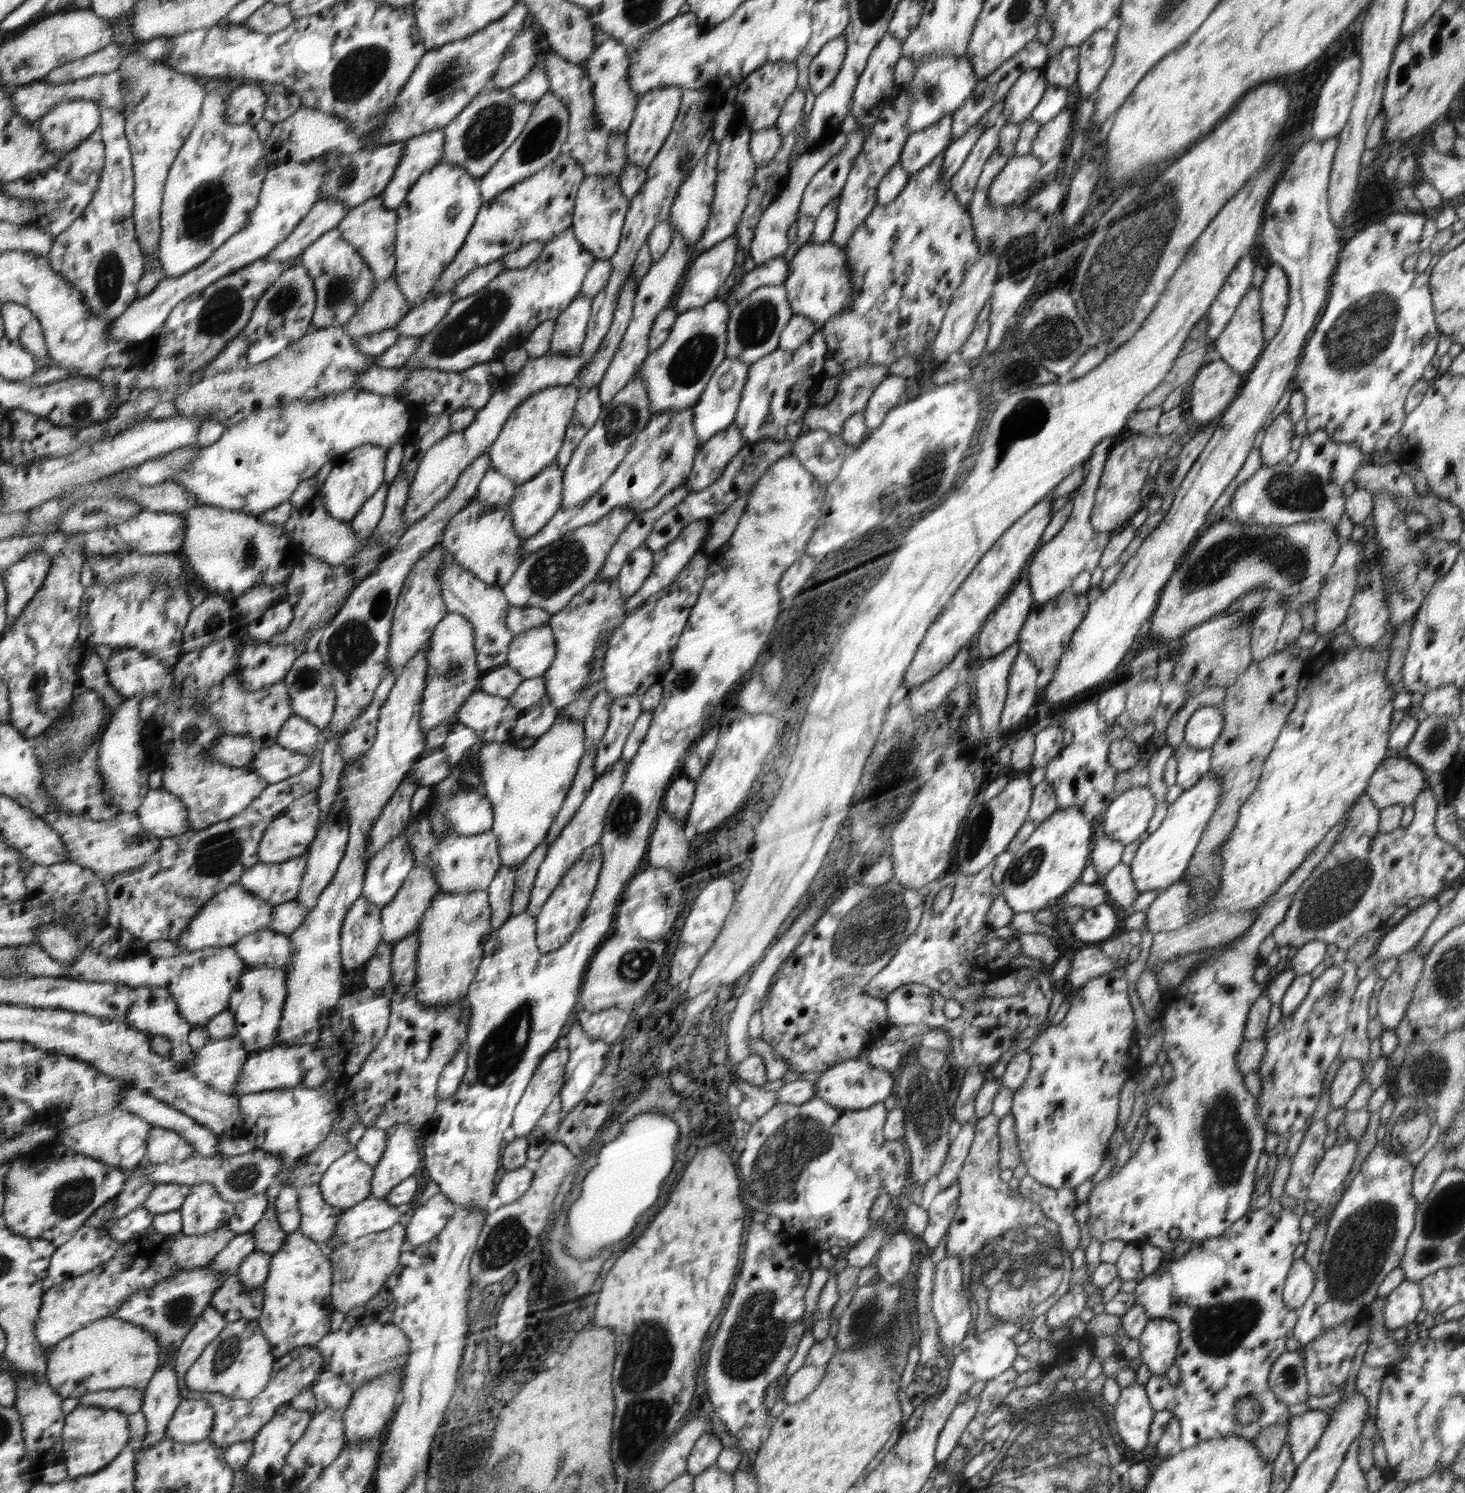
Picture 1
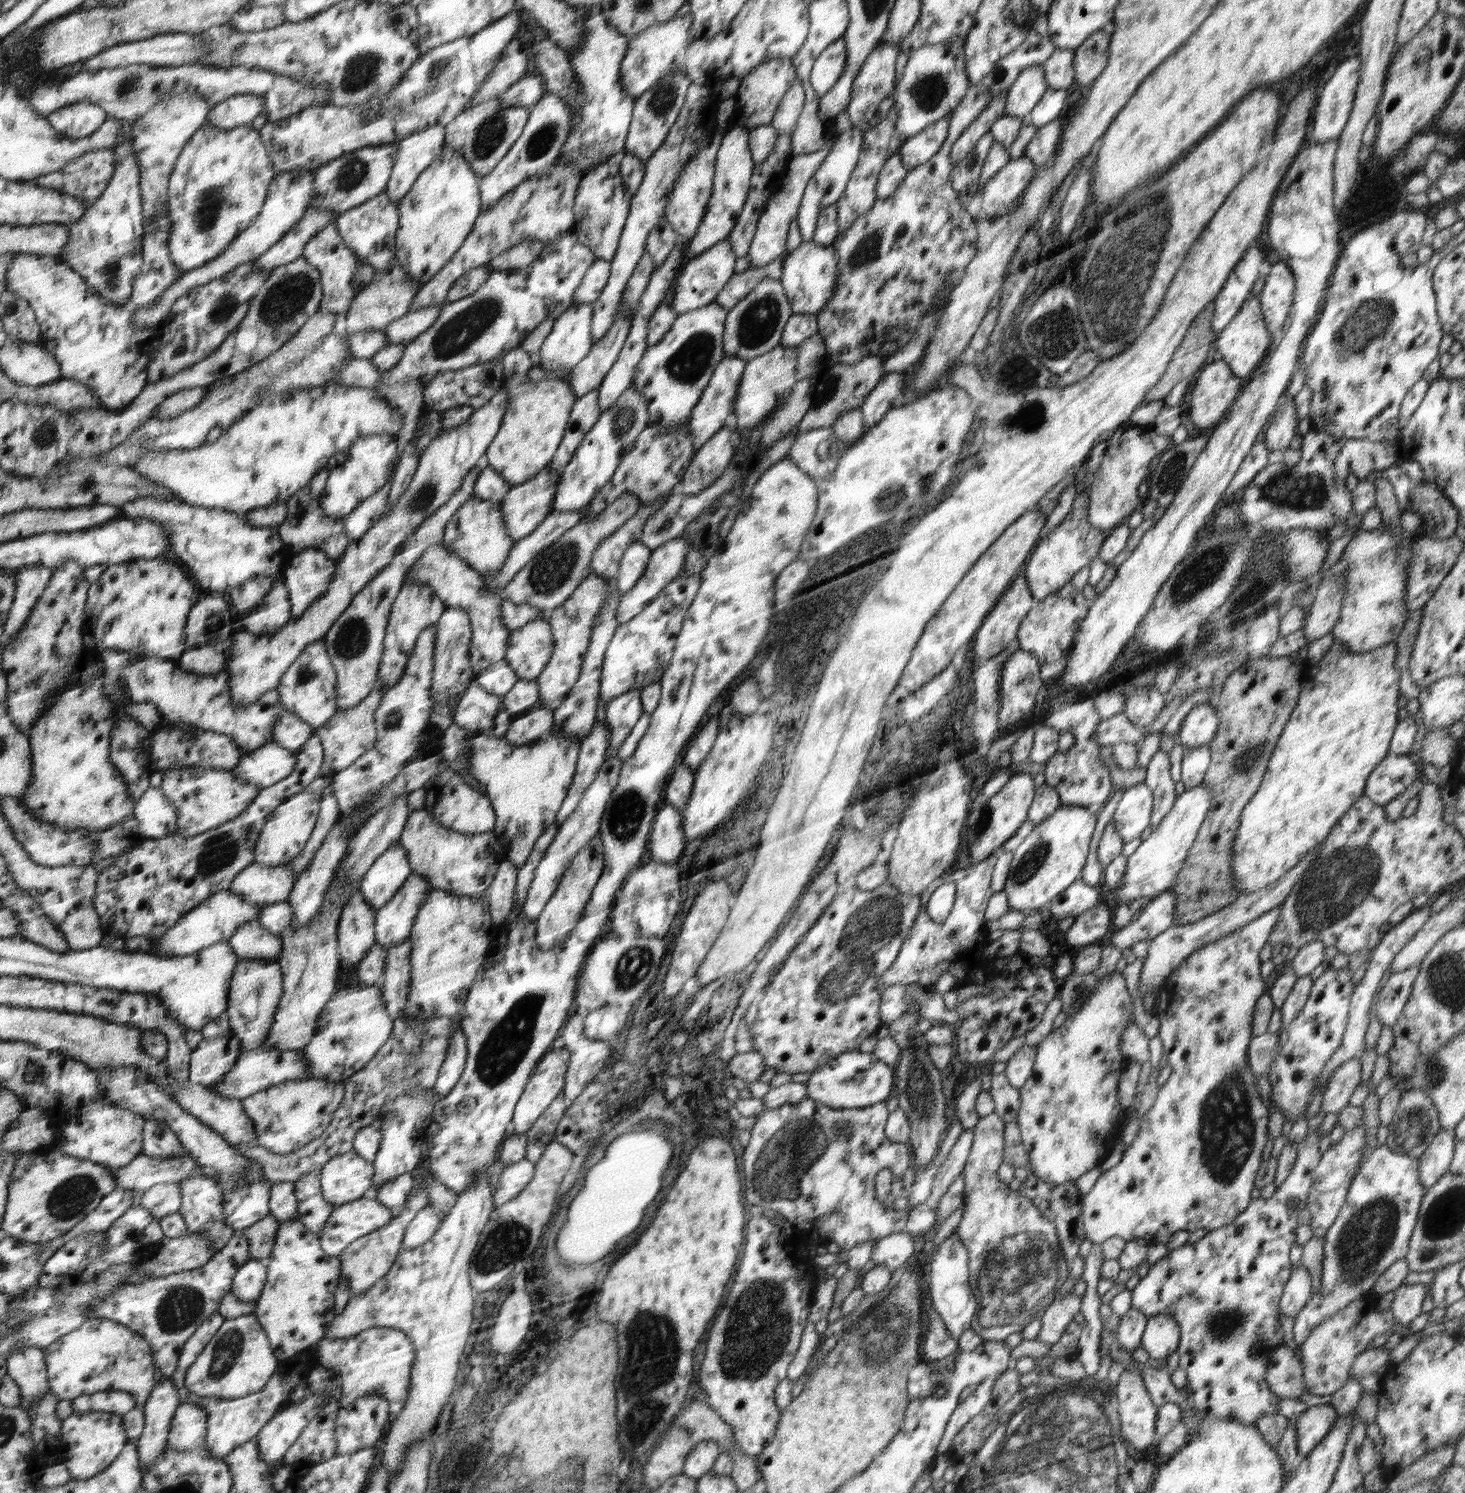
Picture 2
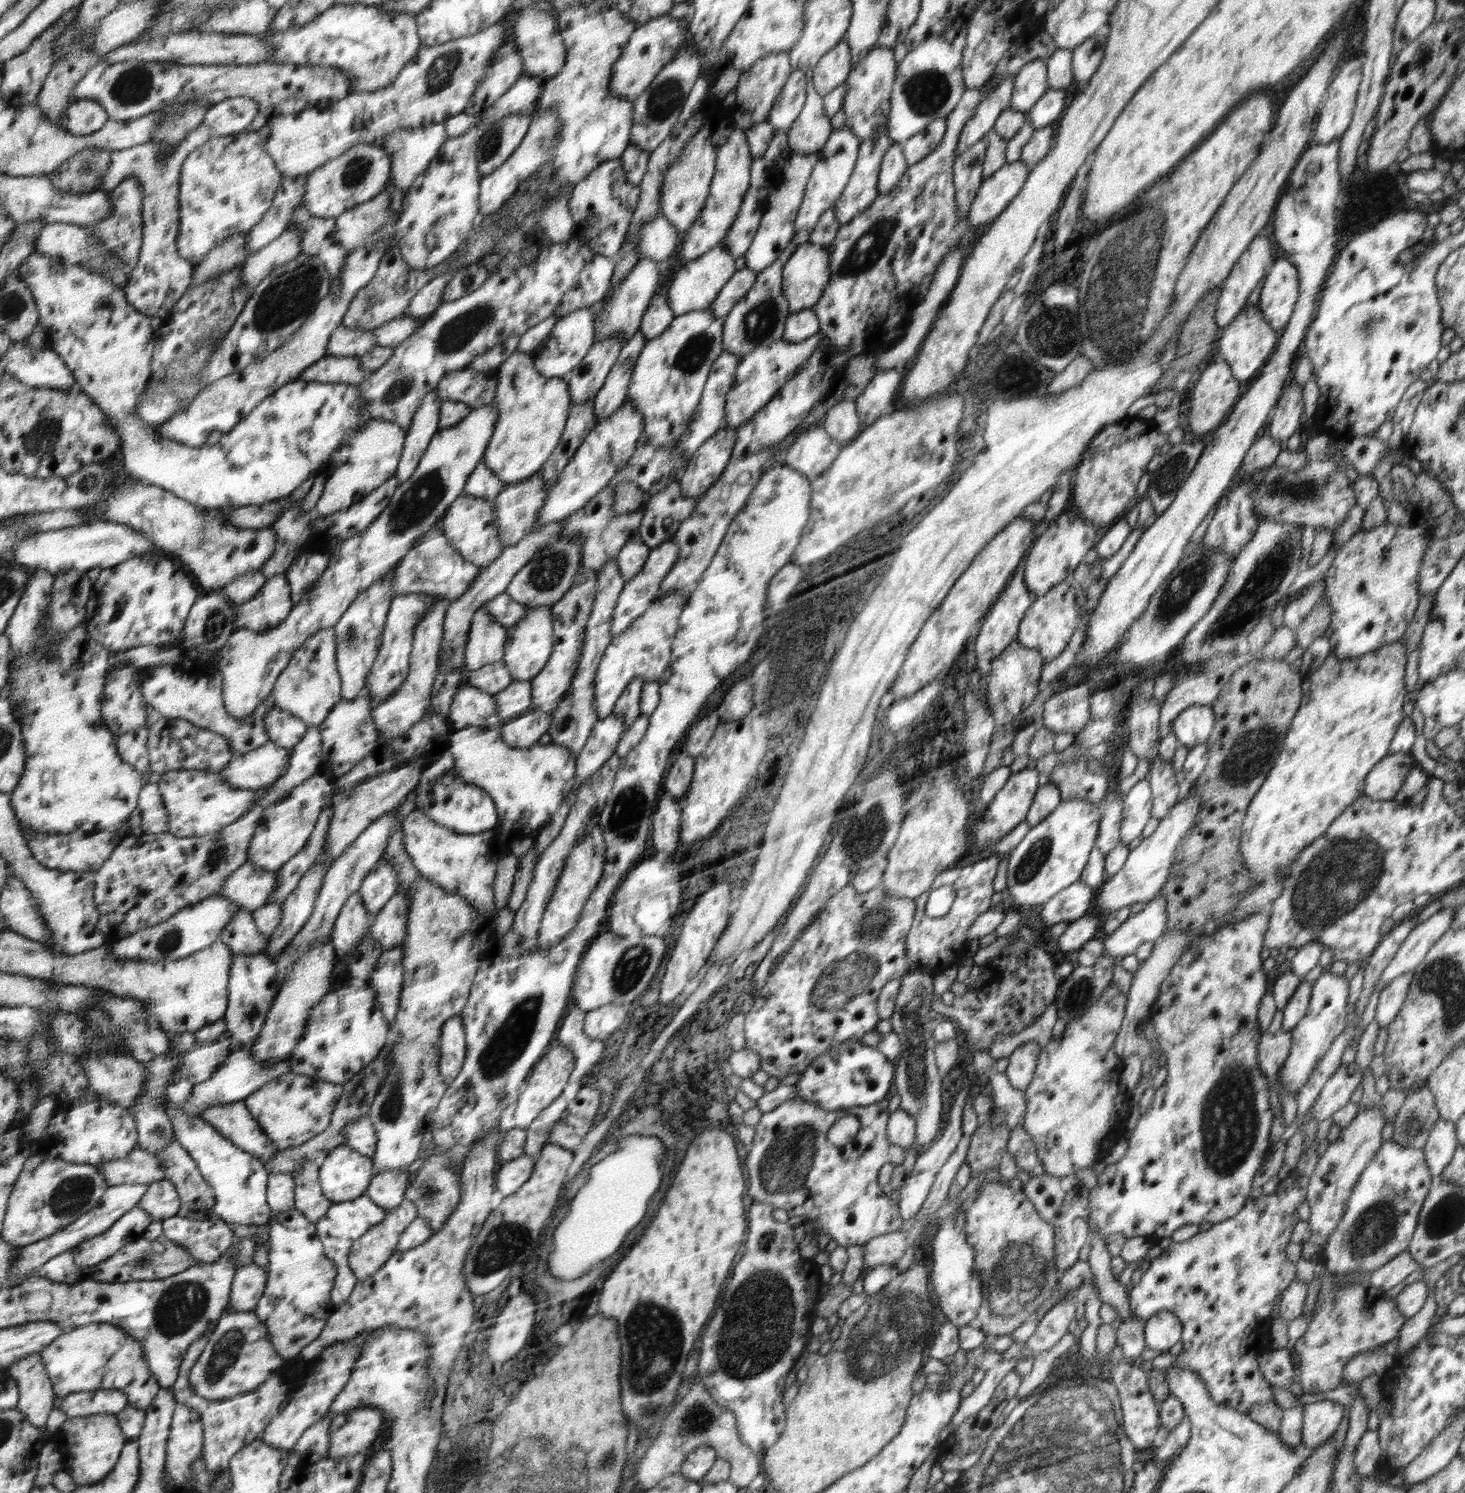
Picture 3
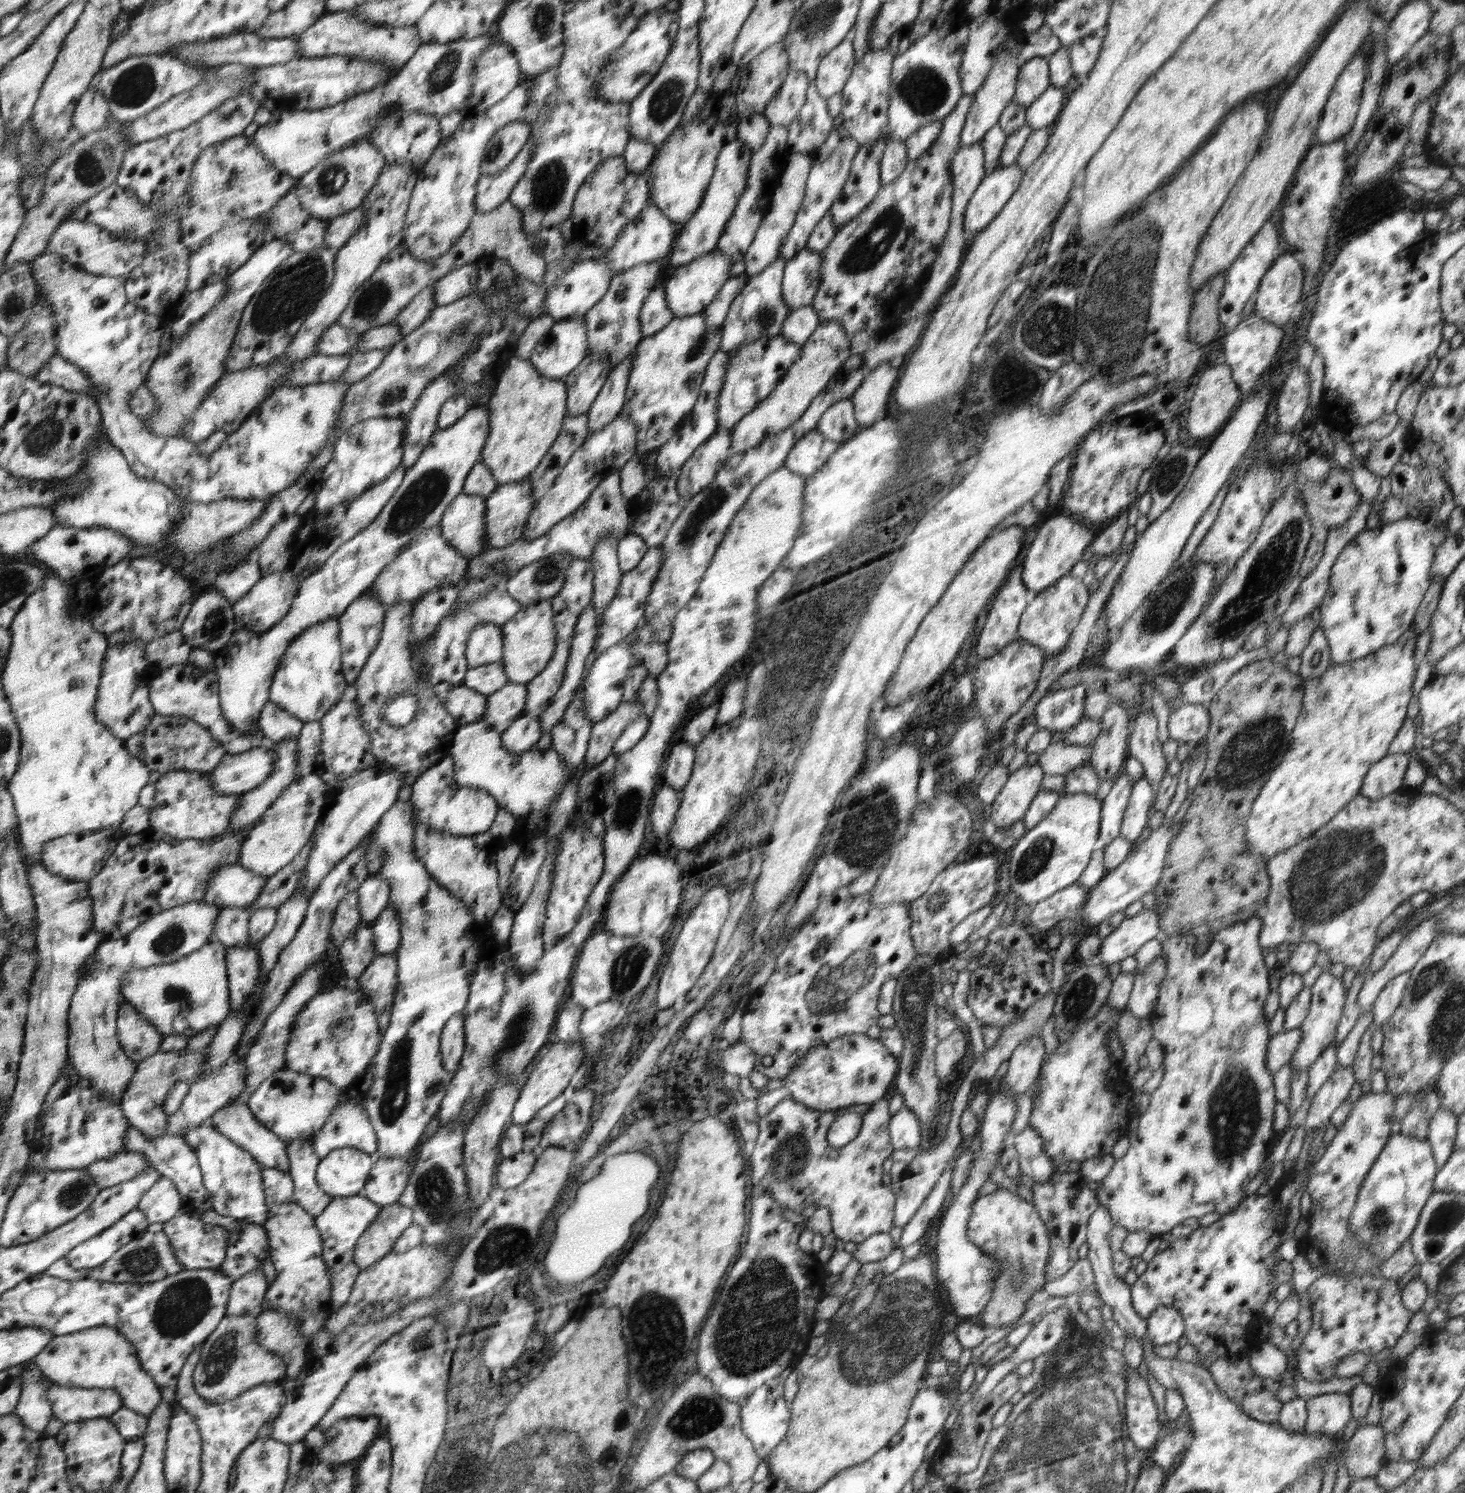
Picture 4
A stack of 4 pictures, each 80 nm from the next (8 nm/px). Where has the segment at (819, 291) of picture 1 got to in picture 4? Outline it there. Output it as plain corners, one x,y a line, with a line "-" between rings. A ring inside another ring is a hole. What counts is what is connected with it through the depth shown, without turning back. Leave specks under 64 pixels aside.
804,248
786,261
781,286
790,311
812,304
821,281
821,258
821,252

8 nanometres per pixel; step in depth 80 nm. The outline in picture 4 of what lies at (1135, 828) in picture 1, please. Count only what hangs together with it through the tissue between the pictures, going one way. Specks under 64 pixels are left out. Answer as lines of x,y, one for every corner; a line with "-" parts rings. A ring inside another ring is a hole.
1142,776
1133,784
1129,794
1119,835
1131,843
1136,840
1147,826
1151,806
1153,806
1153,786
1146,777

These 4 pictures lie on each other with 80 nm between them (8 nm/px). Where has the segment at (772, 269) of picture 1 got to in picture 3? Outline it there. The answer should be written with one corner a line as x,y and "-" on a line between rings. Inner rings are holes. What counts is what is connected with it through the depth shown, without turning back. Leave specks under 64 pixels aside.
748,268
739,270
730,277
711,306
718,318
724,318
732,312
732,307
753,287
756,277
757,272

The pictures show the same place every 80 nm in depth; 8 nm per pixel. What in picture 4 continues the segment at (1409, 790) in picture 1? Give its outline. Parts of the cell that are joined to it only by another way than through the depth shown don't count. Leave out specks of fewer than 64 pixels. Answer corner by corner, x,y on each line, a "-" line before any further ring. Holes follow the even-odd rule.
1412,753
1387,754
1373,764
1366,773
1361,795
1378,800
1403,786
1403,778
1412,759

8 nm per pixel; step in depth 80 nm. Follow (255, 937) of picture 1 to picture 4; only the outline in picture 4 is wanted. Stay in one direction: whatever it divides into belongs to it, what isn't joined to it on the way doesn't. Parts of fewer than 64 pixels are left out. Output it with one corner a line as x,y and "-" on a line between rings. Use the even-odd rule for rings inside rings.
248,907
221,908
214,923
211,940
222,943
227,948
244,948
254,946
248,938
248,926
252,913

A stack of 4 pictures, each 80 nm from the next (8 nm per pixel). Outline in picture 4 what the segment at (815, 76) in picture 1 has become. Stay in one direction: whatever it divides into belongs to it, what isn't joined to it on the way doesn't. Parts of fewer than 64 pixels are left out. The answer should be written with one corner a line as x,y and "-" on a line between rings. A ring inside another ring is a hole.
842,40
821,61
814,85
821,97
829,99
830,96
841,92
858,62
854,58
852,40

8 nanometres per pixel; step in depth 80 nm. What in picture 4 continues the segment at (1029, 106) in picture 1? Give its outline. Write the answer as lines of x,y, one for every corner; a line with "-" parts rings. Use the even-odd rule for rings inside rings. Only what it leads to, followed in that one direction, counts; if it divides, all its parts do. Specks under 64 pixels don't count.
1047,57
1031,58
1020,68
1013,100
1027,108
1050,86

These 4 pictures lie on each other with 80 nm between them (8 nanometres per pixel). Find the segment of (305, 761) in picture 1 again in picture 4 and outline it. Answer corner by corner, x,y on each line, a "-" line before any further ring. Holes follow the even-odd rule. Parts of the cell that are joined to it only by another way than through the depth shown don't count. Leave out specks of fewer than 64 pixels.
256,747
242,754
226,753
220,764
204,776
220,794
240,795
262,785
273,774
275,764
274,750

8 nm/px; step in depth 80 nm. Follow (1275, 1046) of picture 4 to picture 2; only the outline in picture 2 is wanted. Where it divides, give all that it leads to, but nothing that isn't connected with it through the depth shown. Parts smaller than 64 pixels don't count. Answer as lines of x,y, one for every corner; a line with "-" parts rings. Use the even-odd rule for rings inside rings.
1265,1033
1252,1038
1252,1042
1247,1048
1247,1063
1255,1076
1266,1076
1278,1044
1280,1044
1280,1039
1276,1033

